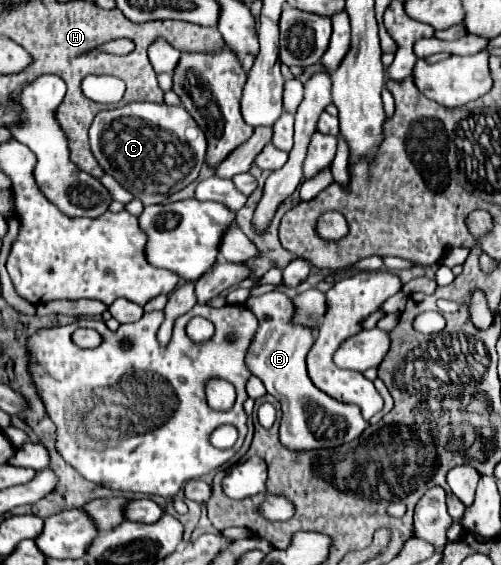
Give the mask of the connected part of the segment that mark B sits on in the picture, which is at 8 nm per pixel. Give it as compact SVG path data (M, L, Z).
M267 292L259 298L249 298L247 308L257 316L259 326L247 348L247 368L257 376L267 392L281 402L283 418L279 426L279 438L291 450L309 448L335 448L349 440L355 440L365 428L367 420L357 406L339 402L321 392L307 376L305 356L315 342L315 334L309 326L293 324L295 304L283 292Z

